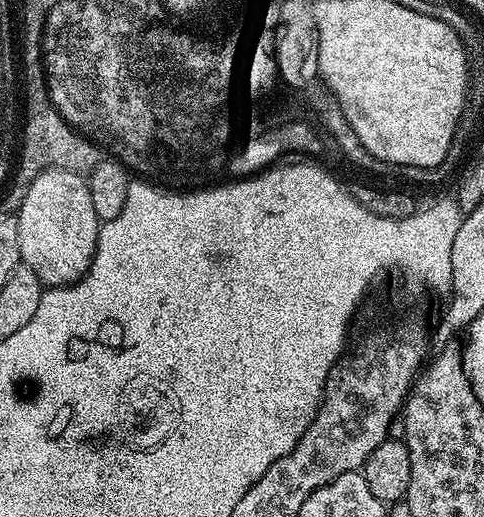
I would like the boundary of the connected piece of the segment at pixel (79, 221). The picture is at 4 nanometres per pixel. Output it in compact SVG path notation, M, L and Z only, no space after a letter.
M49 168L29 186L17 210L19 258L22 266L33 269L48 288L79 282L89 269L97 249L101 220L93 213L86 178L77 172Z

